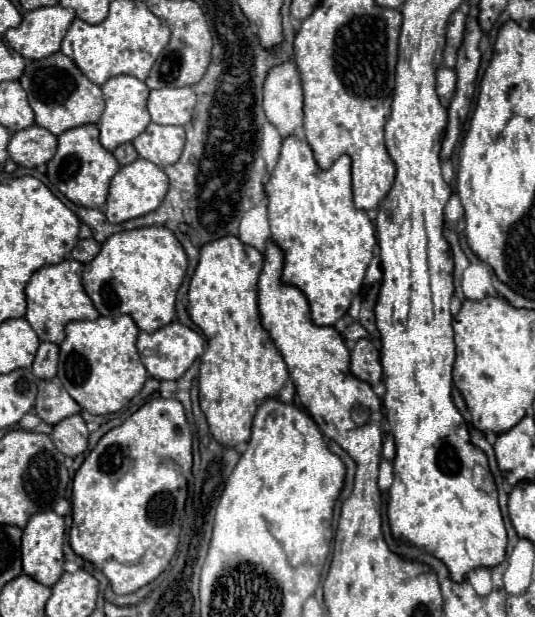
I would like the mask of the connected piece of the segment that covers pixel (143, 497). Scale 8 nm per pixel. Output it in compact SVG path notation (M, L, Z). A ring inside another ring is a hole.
M154 398L126 422L106 432L78 468L72 486L74 524L70 530L70 546L78 556L104 572L116 594L136 592L158 578L170 564L178 546L180 518L192 465L192 432L182 404L174 398Z

